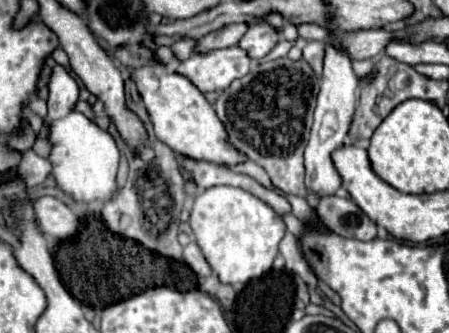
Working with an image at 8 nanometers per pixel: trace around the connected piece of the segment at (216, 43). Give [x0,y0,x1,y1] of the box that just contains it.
[194,23,248,53]

